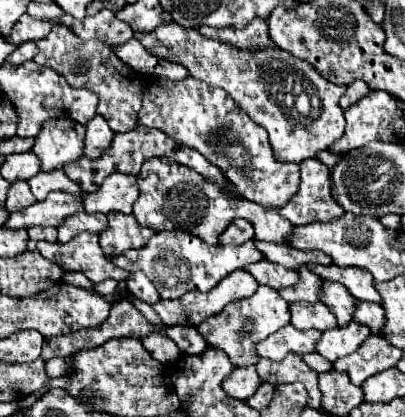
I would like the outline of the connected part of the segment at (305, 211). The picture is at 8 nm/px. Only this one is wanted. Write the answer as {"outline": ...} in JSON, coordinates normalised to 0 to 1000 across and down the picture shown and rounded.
{"outline":[[[760,379],[741,388],[741,417],[736,460],[691,499],[696,523],[716,528],[726,542],[835,528],[849,504],[815,465],[815,403],[780,379]]]}

